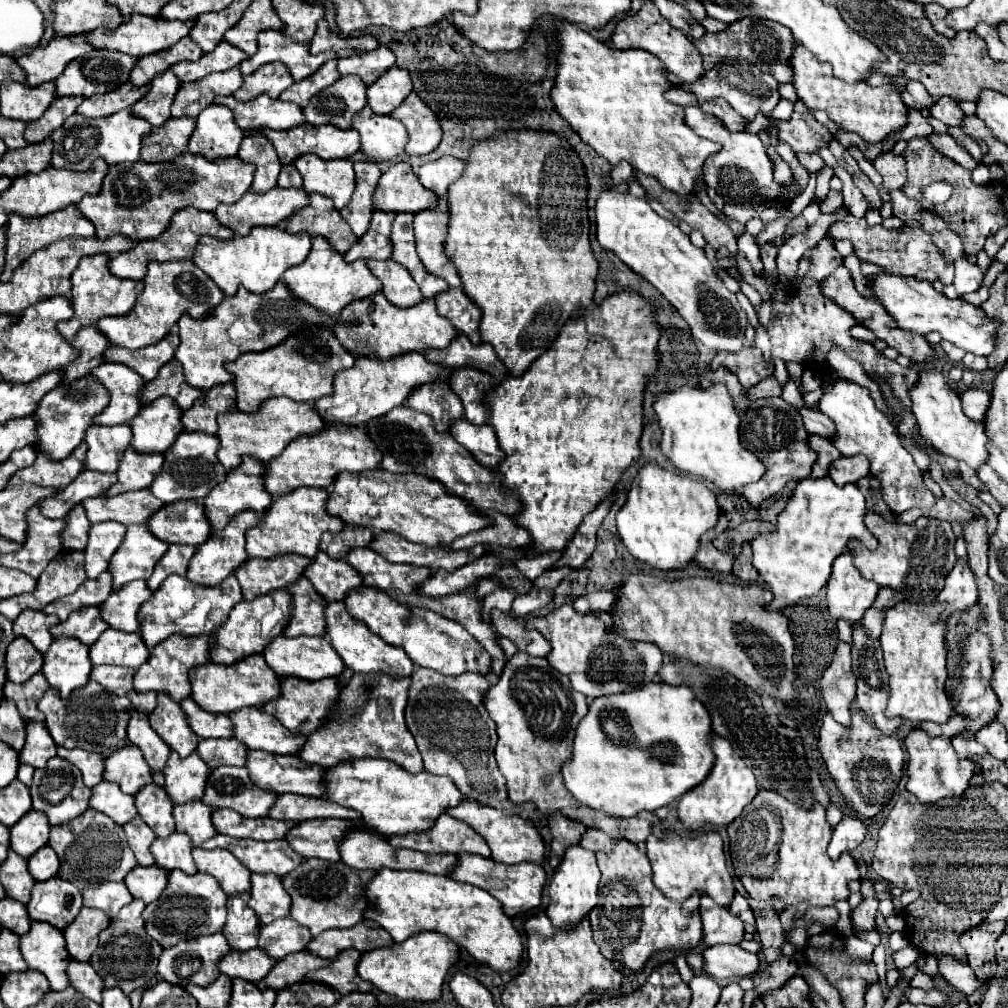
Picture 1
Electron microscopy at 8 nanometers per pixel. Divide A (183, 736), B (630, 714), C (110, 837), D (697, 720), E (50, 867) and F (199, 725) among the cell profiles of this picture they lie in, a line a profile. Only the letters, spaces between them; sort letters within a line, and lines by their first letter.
A
B D
C
E
F

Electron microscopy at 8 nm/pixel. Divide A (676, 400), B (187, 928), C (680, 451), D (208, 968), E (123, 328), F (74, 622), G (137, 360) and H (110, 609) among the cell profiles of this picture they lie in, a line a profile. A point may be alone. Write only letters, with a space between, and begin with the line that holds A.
A C
B
D
E
F
G
H

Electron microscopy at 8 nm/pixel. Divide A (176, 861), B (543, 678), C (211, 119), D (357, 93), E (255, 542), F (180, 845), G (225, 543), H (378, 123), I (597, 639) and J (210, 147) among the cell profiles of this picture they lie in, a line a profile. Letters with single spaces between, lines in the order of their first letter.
A F
B
C J
D
E
G
H
I

